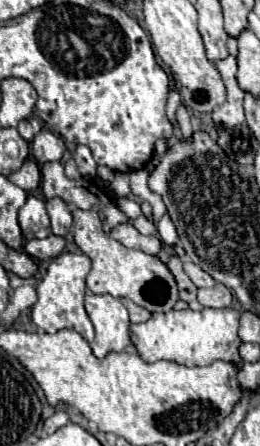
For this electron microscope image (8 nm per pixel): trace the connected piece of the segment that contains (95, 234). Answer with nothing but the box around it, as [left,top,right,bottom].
[74,209,178,313]

